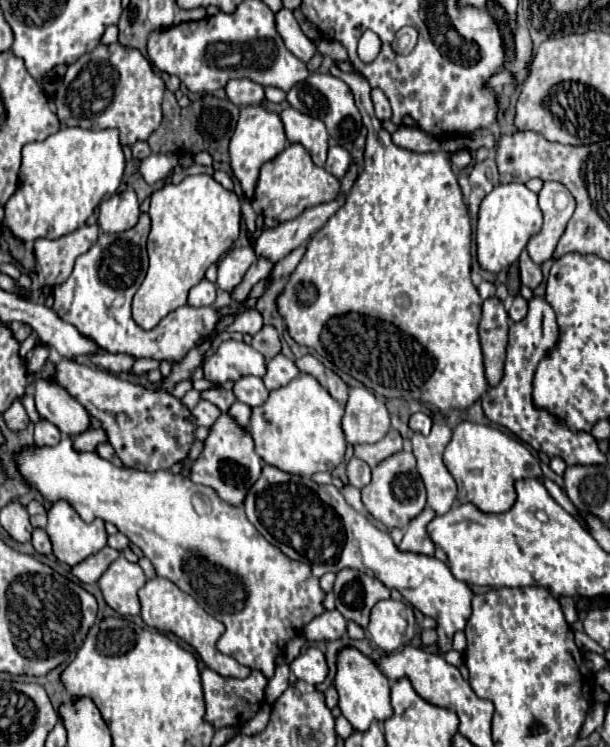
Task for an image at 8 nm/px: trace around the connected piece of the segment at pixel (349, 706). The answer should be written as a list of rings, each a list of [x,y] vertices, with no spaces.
[[[344,646],[336,654],[336,678],[334,678],[334,688],[338,690],[340,696],[340,710],[348,718],[348,722],[354,726],[354,730],[368,730],[372,720],[386,720],[392,716],[392,706],[390,706],[390,680],[380,672],[378,664],[364,656],[360,650],[354,646]]]

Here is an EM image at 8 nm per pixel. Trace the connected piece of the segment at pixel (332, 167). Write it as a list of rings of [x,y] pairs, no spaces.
[[[330,146],[328,148],[328,160],[326,160],[324,168],[330,174],[334,174],[336,178],[342,178],[346,174],[348,166],[350,166],[350,154],[348,154],[348,150],[342,148],[342,146]]]

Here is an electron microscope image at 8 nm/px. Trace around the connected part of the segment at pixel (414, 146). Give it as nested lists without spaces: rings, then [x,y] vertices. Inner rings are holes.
[[[400,128],[398,132],[392,134],[392,142],[400,148],[406,150],[414,150],[414,152],[434,152],[438,150],[438,142],[434,136],[426,134],[426,132],[416,132],[416,130],[408,130],[408,128]]]

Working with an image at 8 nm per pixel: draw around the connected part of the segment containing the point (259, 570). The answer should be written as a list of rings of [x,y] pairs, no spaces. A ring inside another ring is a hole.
[[[62,436],[59,444],[52,448],[28,446],[14,454],[14,462],[22,480],[38,490],[44,500],[56,502],[62,498],[70,502],[84,522],[92,522],[94,518],[112,522],[144,552],[144,556],[154,564],[158,576],[174,582],[182,592],[190,594],[208,614],[226,626],[226,632],[216,642],[216,648],[240,664],[264,672],[266,678],[272,678],[274,658],[284,652],[286,642],[296,634],[296,628],[300,626],[302,630],[308,620],[324,612],[324,592],[320,590],[318,578],[312,576],[308,564],[288,560],[276,546],[266,542],[264,536],[256,532],[242,508],[224,504],[212,488],[192,484],[182,474],[172,474],[170,470],[144,472],[136,468],[116,468],[96,452],[78,452],[70,436]]]

